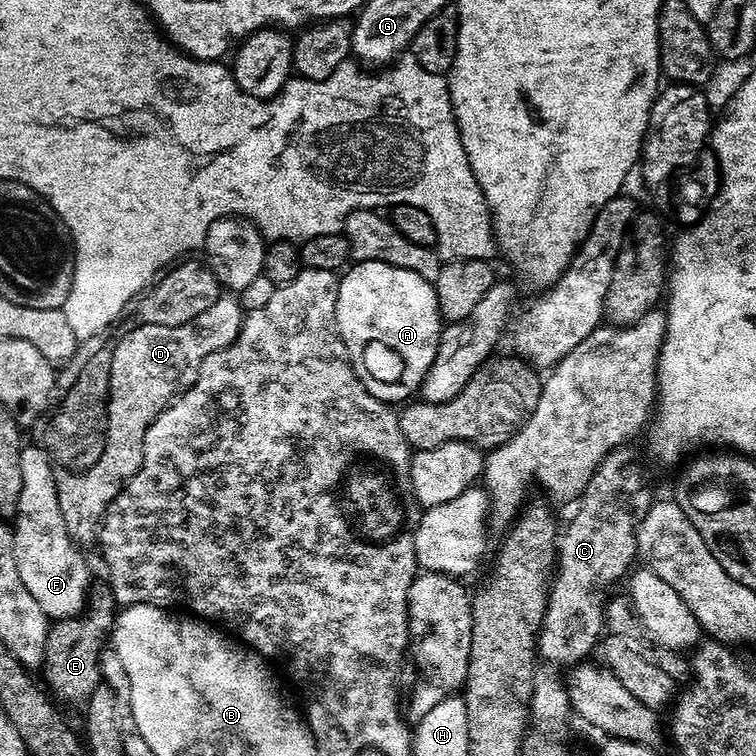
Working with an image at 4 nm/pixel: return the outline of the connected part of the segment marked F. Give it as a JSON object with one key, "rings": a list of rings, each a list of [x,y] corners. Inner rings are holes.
{"rings":[[[22,447],[22,494],[18,498],[18,510],[14,517],[14,547],[16,549],[16,565],[18,578],[22,578],[22,586],[30,590],[34,602],[42,606],[42,610],[53,621],[65,620],[77,616],[88,603],[88,590],[94,577],[88,569],[88,560],[81,549],[70,538],[66,530],[66,522],[62,522],[62,510],[58,506],[58,490],[54,486],[54,467],[49,455],[43,447]]]}

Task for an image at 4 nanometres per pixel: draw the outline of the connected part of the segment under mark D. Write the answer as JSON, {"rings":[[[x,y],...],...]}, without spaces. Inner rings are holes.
{"rings":[[[222,294],[216,307],[188,328],[140,328],[128,340],[117,339],[111,345],[110,390],[108,391],[108,425],[102,458],[87,472],[91,476],[110,476],[110,464],[130,464],[136,456],[144,456],[146,430],[164,409],[185,392],[198,378],[202,362],[210,354],[229,348],[236,341],[245,313],[232,294]]]}

